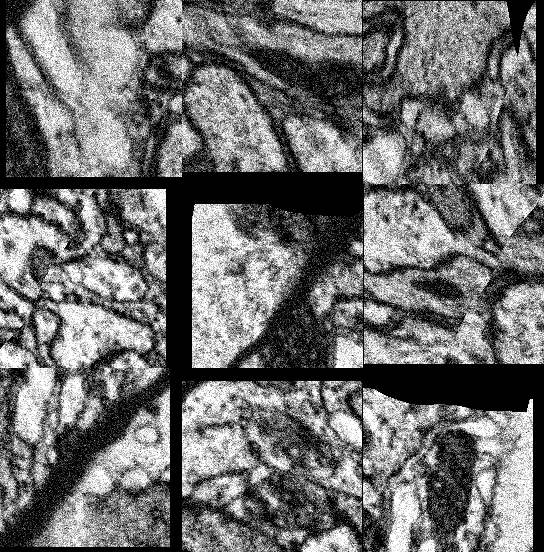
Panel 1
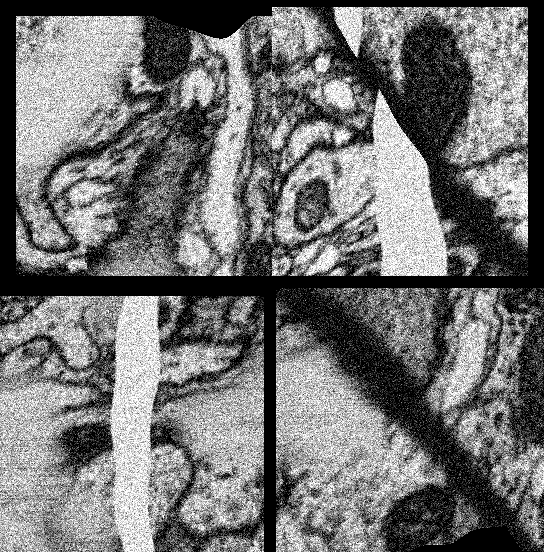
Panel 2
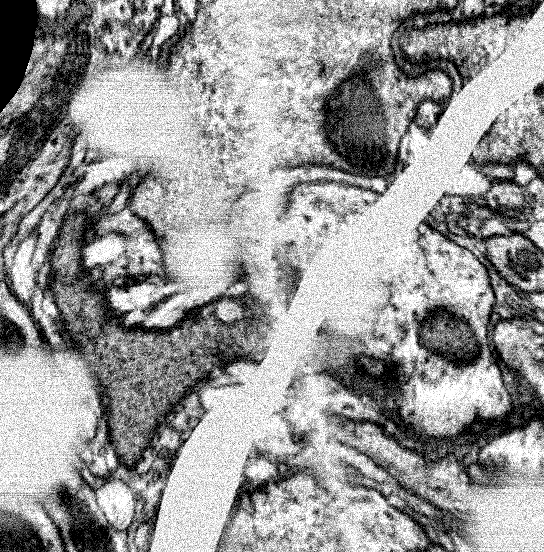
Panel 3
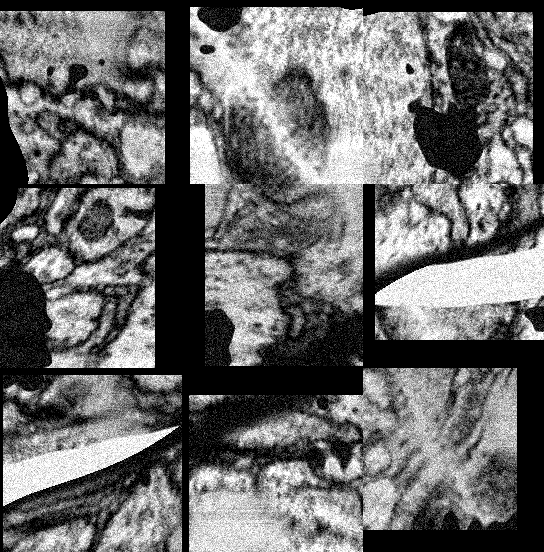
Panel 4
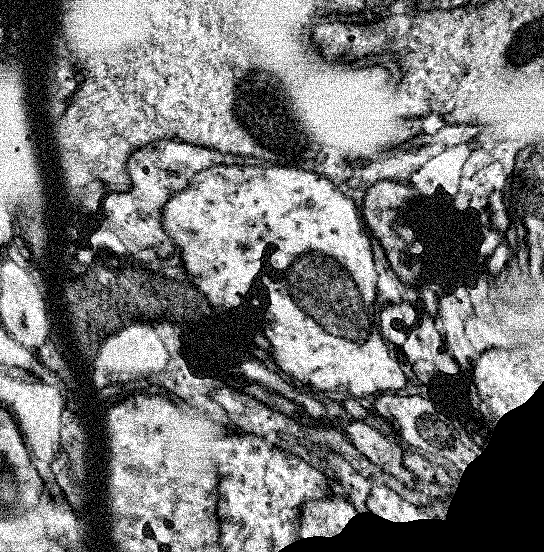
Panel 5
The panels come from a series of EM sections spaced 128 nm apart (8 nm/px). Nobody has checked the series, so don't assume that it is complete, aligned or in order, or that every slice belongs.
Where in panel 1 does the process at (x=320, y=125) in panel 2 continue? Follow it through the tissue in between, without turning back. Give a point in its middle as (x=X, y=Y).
(x=53, y=211)

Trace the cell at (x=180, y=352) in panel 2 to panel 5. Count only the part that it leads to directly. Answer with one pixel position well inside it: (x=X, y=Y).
(x=279, y=211)

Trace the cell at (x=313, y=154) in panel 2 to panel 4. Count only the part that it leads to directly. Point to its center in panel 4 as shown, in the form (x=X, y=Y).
(x=105, y=217)

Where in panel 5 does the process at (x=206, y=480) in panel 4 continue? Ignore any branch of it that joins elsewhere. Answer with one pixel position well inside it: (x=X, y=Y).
(x=264, y=495)

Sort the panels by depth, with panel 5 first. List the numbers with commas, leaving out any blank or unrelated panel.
5, 3, 4, 1, 2

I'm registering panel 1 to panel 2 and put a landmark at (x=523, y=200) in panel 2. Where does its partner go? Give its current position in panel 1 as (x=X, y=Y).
(x=206, y=412)

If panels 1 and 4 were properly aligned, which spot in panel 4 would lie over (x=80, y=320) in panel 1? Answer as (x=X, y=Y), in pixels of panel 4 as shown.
(x=77, y=301)

